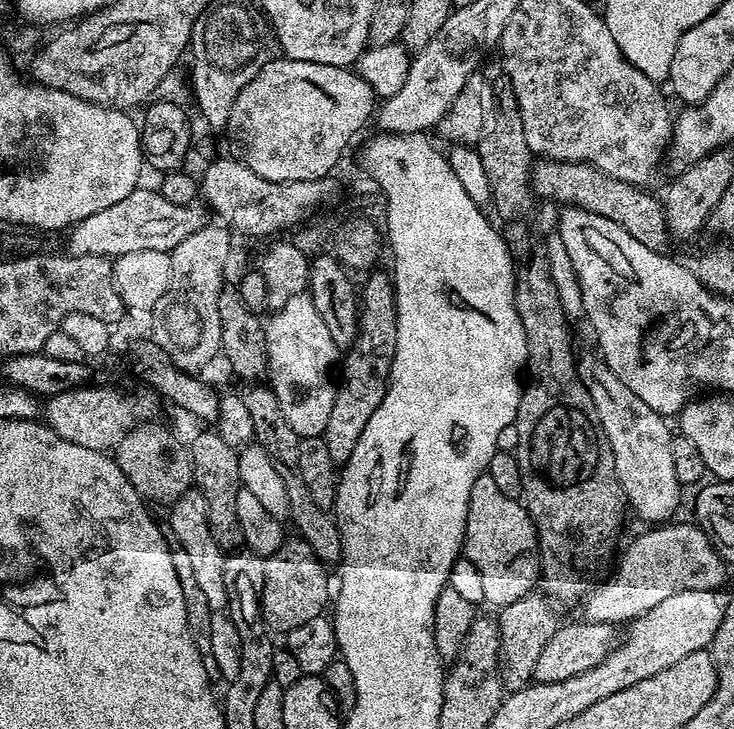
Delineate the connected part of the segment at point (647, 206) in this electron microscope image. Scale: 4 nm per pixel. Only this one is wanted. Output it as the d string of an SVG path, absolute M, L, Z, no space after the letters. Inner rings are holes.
M540 158L532 166L532 190L541 201L551 202L557 206L576 205L590 214L601 215L616 222L632 234L643 246L659 252L670 244L668 223L664 218L664 205L659 199L650 196L633 184L621 180L612 180L602 170L589 164L575 164L565 160Z

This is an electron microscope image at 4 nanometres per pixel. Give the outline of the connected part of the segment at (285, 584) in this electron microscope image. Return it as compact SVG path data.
M299 538L285 539L282 545L273 556L266 559L266 578L262 582L260 589L260 609L264 612L264 621L269 629L277 633L286 634L302 622L310 622L310 618L325 615L326 609L330 604L330 588L328 592L328 572L329 569L317 558L314 550L305 540Z

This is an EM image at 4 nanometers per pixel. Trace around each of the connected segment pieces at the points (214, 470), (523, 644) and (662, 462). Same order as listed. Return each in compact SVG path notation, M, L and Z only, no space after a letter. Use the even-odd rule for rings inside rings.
M208 430L198 433L190 440L188 453L192 455L192 479L195 487L200 487L199 499L206 502L206 518L210 522L210 530L218 546L225 550L239 549L242 537L238 526L236 499L242 485L238 474L238 449L230 446L230 442L226 442L215 430Z
M529 594L518 598L518 602L510 602L505 608L499 609L498 623L500 637L498 638L498 674L500 683L508 692L517 692L533 683L534 665L542 654L546 642L554 638L558 621L557 609L547 595Z
M588 352L577 359L576 376L594 402L600 430L612 451L614 470L627 507L631 511L633 508L648 526L671 521L680 504L682 486L678 474L674 474L674 457L670 454L674 432L668 429L669 421L650 410L650 406L646 406L646 402L642 402L642 398L638 398L638 394L634 394L634 390L630 390L597 353L595 356Z

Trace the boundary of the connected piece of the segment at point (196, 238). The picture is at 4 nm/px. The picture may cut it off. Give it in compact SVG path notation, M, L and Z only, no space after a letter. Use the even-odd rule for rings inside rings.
M205 223L172 248L170 286L155 306L156 317L150 332L151 340L171 358L173 366L193 374L199 373L199 368L206 367L220 352L222 322L218 318L218 298L225 287L224 267L232 252L233 237L227 227L216 224Z

